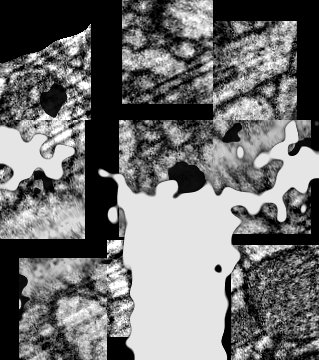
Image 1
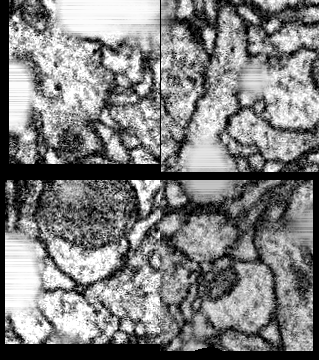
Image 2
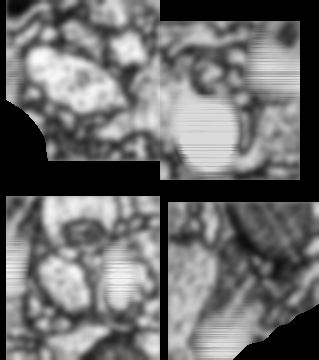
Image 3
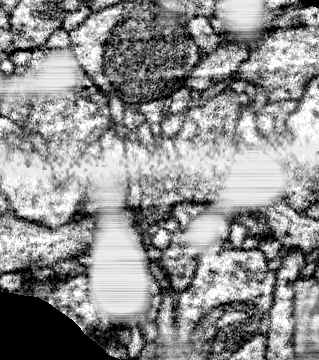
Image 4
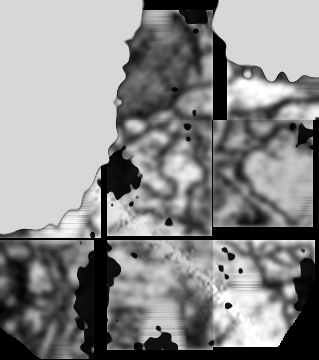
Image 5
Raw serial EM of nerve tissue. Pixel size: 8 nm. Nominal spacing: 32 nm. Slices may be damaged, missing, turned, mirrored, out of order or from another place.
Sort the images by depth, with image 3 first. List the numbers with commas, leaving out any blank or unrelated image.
3, 1, 2, 4, 5

